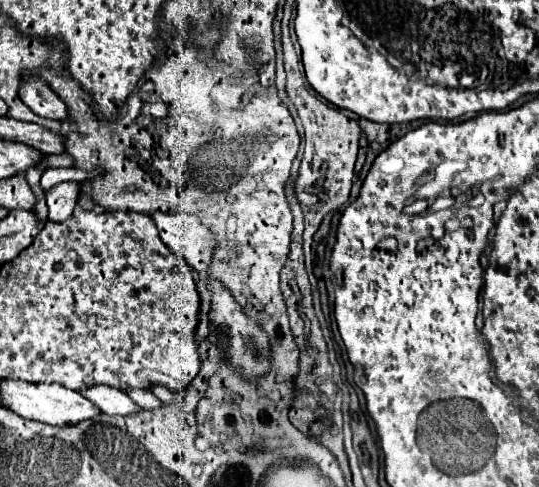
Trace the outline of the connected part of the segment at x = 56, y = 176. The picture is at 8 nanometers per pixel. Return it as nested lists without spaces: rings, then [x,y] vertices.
[[[47,169],[41,177],[41,187],[43,187],[43,191],[49,191],[57,183],[63,183],[63,181],[77,181],[79,183],[79,181],[87,181],[91,177],[93,177],[93,173],[79,171],[79,169]]]

